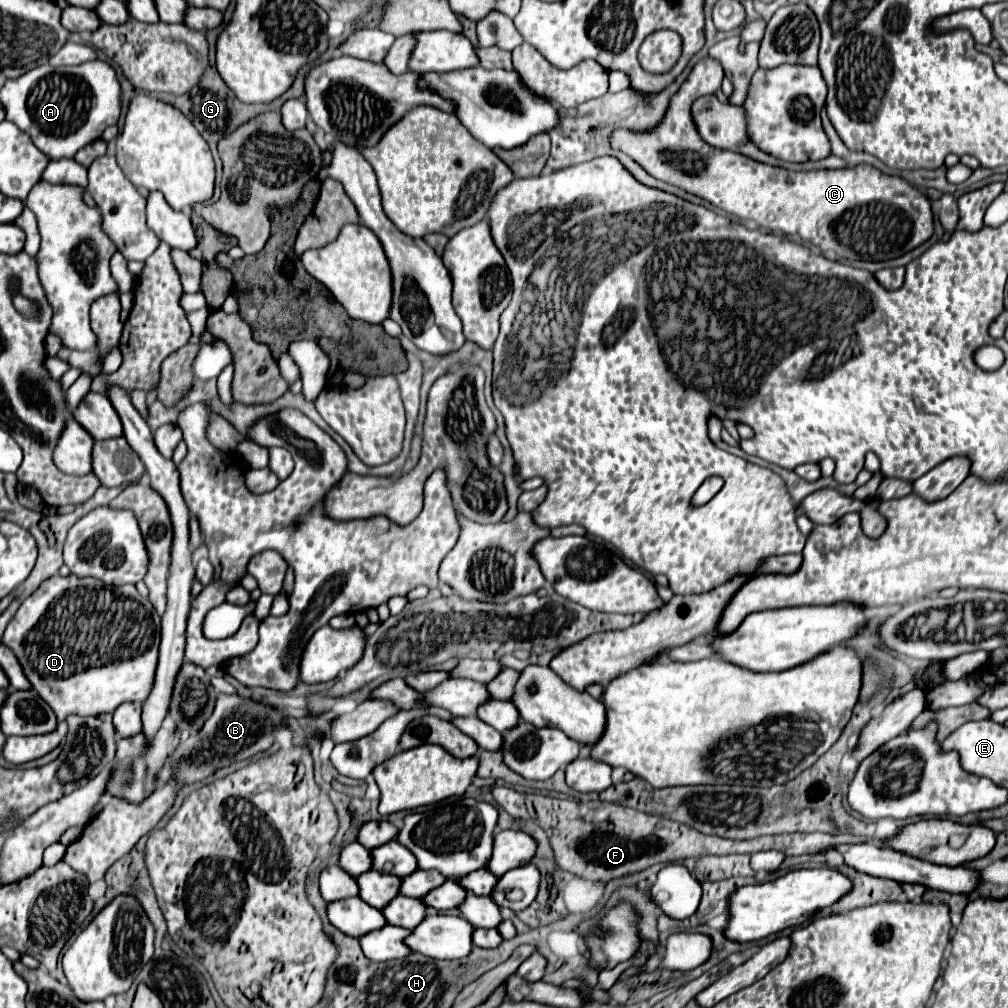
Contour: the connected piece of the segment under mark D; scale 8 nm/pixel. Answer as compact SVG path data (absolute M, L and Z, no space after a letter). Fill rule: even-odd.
M73 574L45 580L21 604L3 636L3 644L15 652L33 690L53 708L59 722L69 714L97 716L113 712L123 702L145 702L153 690L159 642L161 630L153 620L153 606L147 598L139 596L133 584L109 588L97 578L77 578Z

